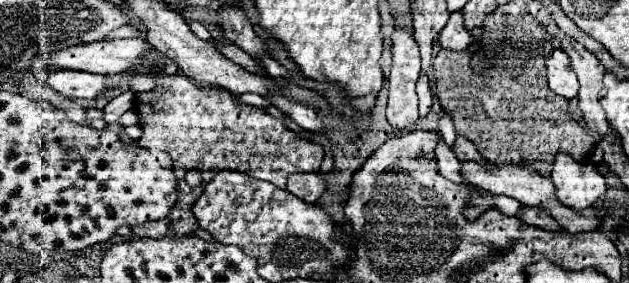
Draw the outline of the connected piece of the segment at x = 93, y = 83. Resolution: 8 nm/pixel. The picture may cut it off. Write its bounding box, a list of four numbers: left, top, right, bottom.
[46,69,106,99]

